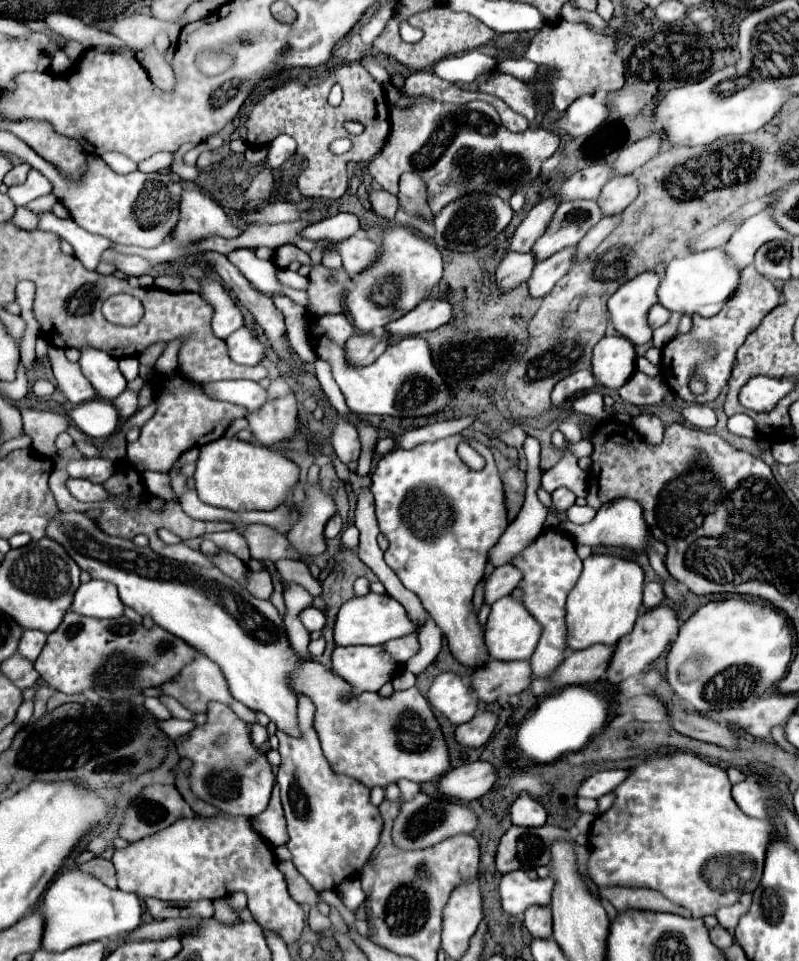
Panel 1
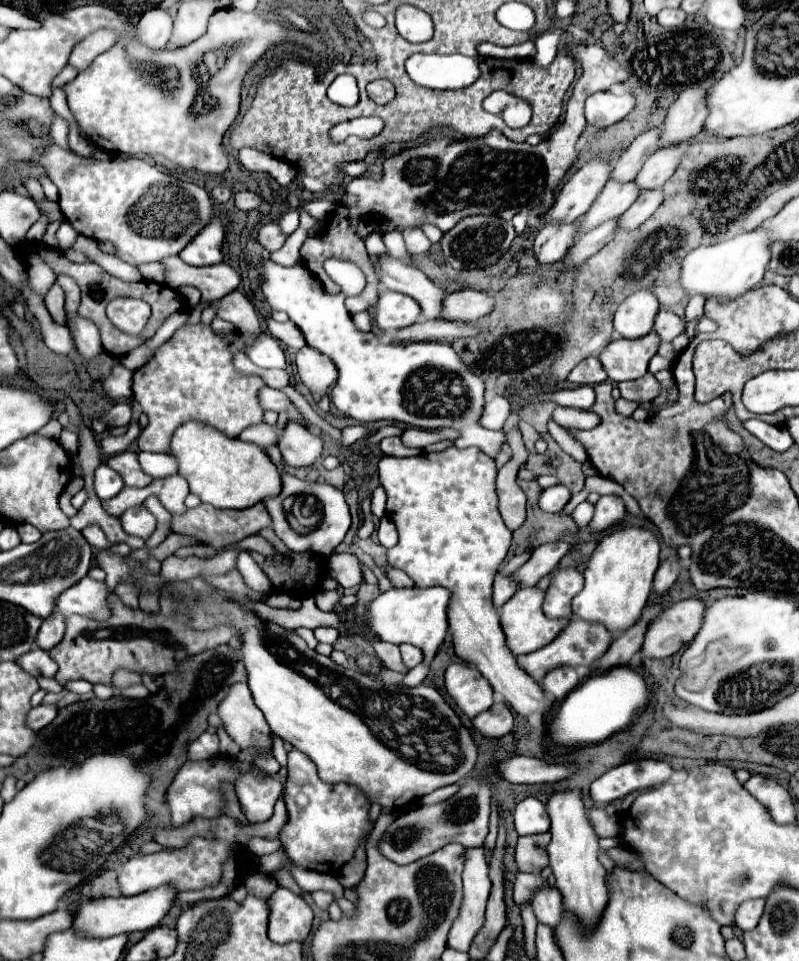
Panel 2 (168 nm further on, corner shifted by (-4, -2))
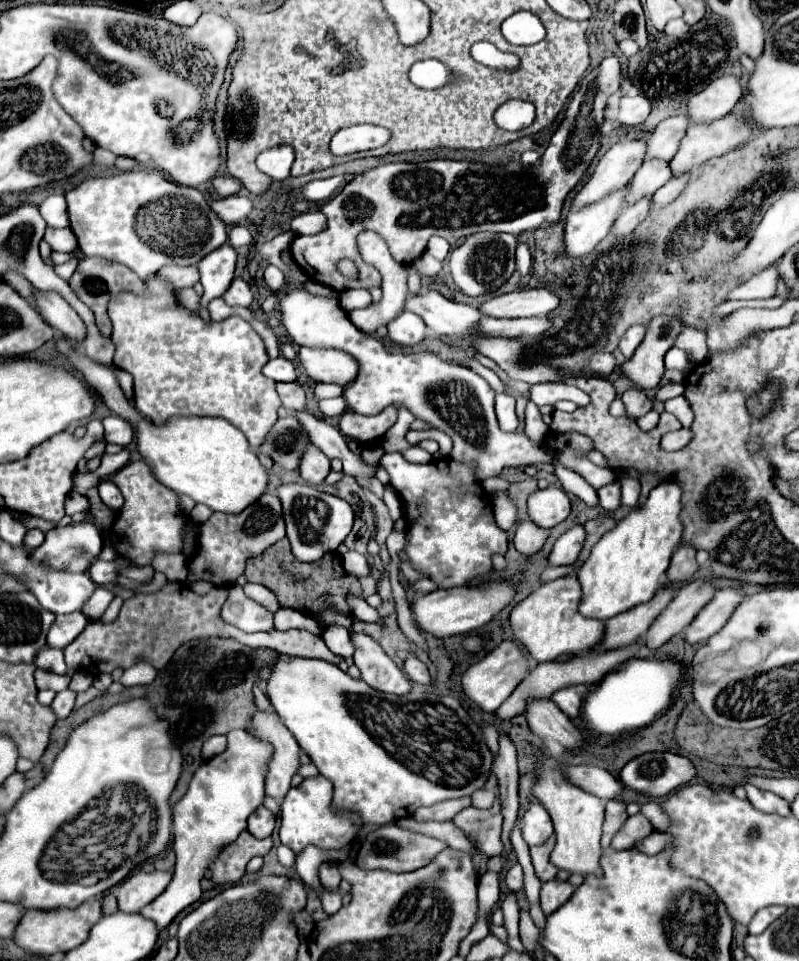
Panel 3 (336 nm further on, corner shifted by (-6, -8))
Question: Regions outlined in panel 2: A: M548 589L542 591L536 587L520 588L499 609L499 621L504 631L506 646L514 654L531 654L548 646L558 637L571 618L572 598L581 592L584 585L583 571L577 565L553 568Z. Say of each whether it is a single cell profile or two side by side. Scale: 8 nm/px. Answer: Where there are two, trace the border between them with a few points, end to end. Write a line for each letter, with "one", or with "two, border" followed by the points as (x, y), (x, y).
A: two, border (545, 591), (541, 604), (543, 613), (547, 617), (563, 618), (568, 621)

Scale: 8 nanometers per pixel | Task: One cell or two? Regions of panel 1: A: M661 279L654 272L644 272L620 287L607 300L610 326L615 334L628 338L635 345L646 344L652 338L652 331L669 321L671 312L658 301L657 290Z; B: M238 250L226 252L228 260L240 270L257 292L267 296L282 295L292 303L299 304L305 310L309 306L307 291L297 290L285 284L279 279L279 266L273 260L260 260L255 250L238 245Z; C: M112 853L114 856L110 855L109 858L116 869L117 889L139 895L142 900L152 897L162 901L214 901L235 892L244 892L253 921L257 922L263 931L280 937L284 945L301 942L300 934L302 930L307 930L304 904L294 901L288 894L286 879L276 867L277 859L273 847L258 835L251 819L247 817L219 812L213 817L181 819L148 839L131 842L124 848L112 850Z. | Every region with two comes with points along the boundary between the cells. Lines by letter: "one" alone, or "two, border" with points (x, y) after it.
A: two, border (658, 303), (647, 314), (647, 322), (652, 330)
B: one
C: one

